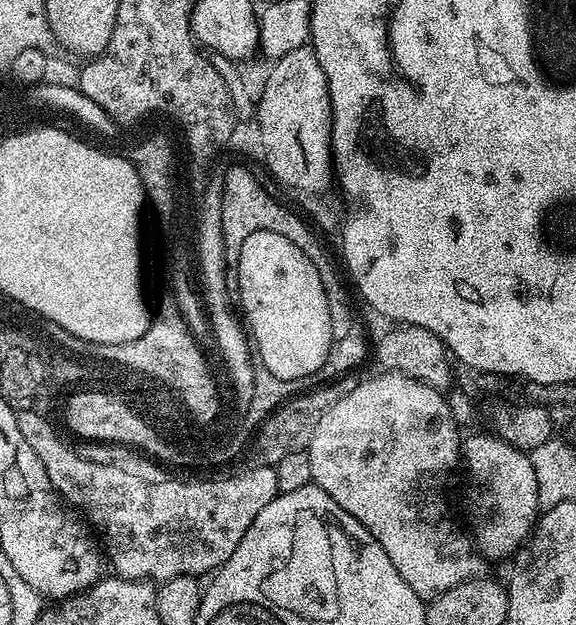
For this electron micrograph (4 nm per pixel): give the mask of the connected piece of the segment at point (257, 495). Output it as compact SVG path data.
M19 411L16 415L26 444L30 444L38 460L42 460L56 493L91 523L111 569L113 566L116 569L113 571L121 578L151 580L159 584L187 574L211 575L234 556L234 548L242 544L242 536L246 536L246 528L254 524L254 516L258 516L258 512L262 512L262 508L280 493L275 469L263 464L252 464L249 470L232 474L229 478L209 477L195 481L181 476L159 478L156 474L139 474L116 462L95 462L92 458L83 458L74 447L67 446L60 439L59 432L44 418L45 415L38 411Z

